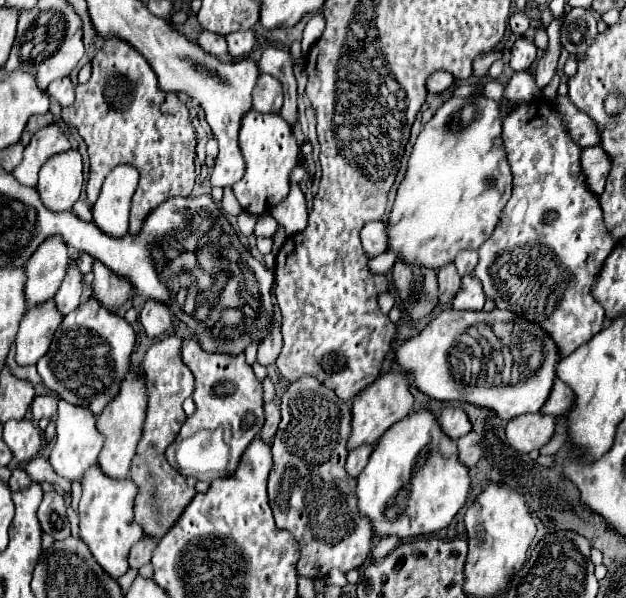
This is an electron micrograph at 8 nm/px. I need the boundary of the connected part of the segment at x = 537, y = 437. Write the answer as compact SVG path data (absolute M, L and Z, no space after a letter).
M526 413L522 417L514 417L506 425L508 443L520 451L530 453L532 449L544 447L554 435L554 417L542 413Z

